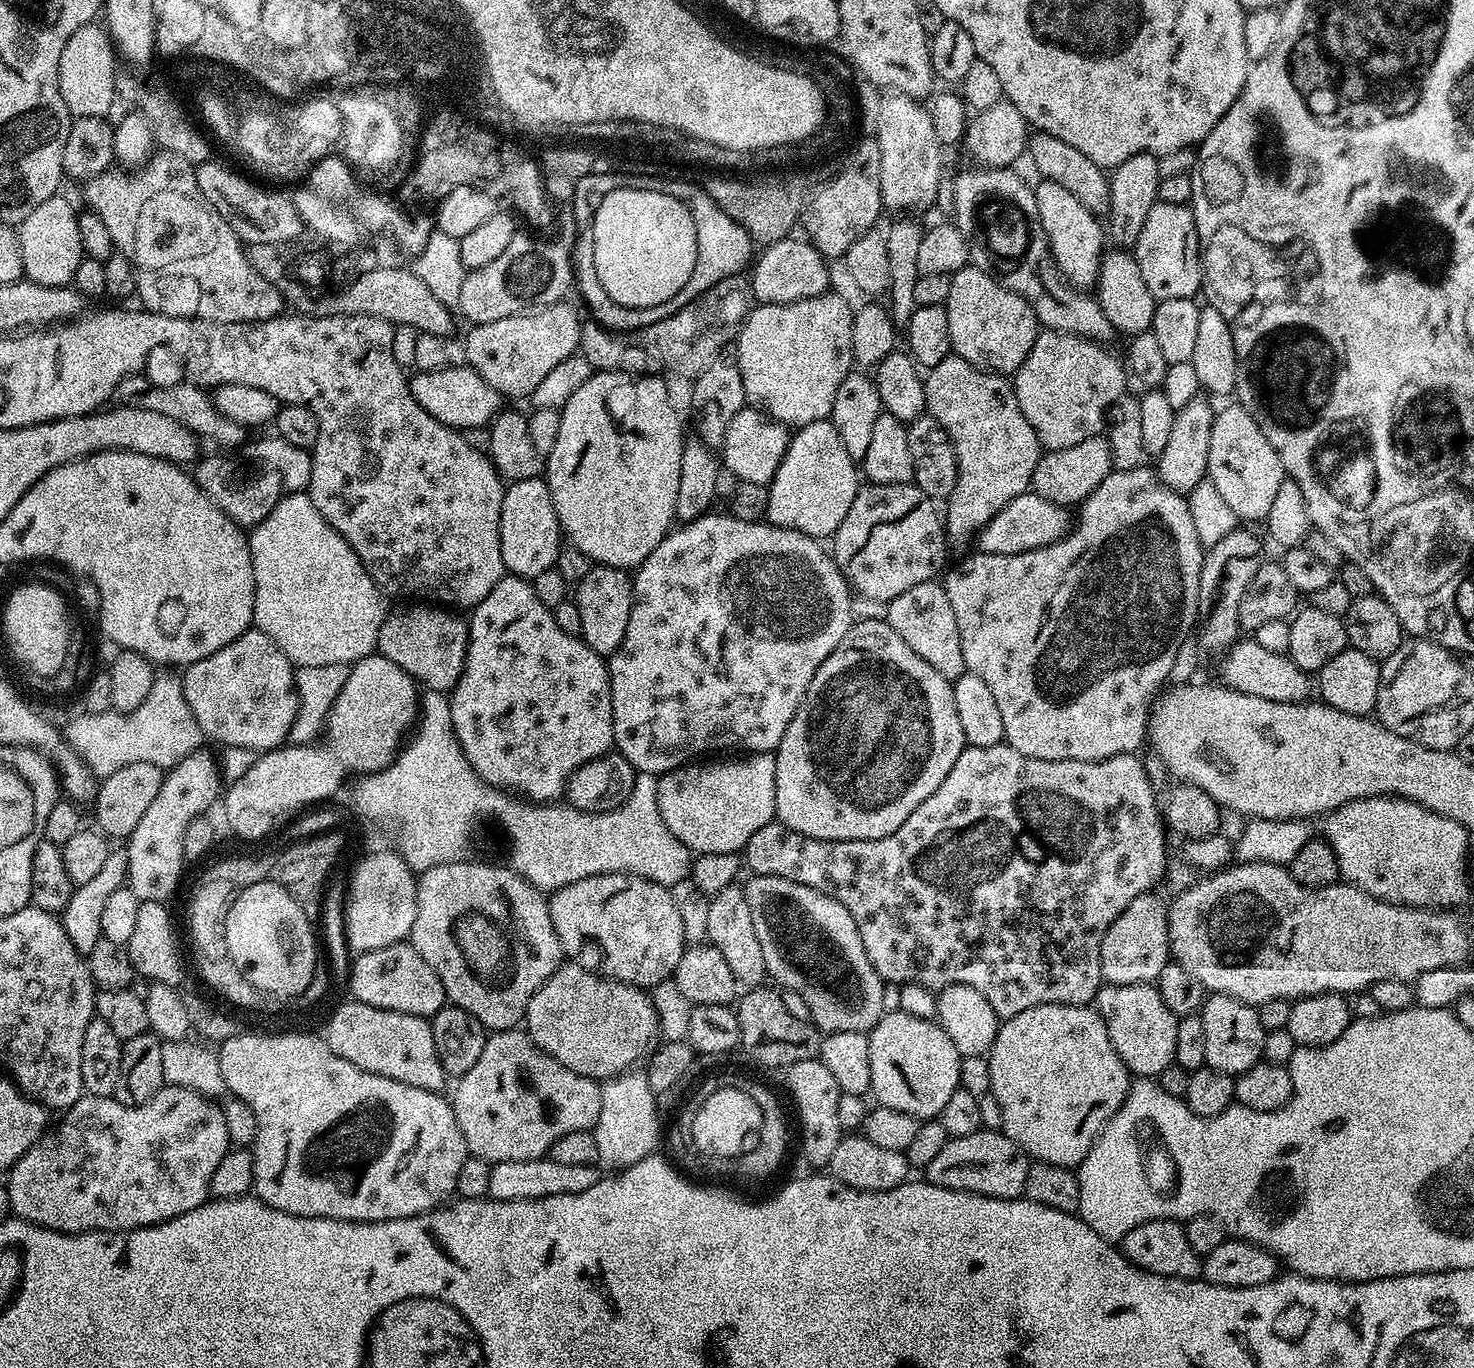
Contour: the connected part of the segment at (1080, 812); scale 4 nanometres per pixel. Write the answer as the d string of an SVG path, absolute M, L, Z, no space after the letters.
M1006 742L995 744L994 746L986 746L985 748L982 746L966 746L962 750L962 754L958 754L958 762L954 762L954 766L950 770L950 774L946 774L942 786L938 786L938 790L934 790L934 794L930 794L930 798L926 798L926 802L922 802L922 806L918 806L918 810L914 810L914 814L910 814L910 818L906 818L906 822L902 822L902 826L898 826L898 830L894 830L894 834L890 834L881 840L819 840L818 838L810 838L797 832L791 832L785 824L773 822L762 826L762 830L754 830L750 842L746 842L746 846L742 849L742 860L746 865L747 871L753 876L777 876L778 878L793 880L802 886L810 886L814 890L818 890L822 894L842 902L842 906L846 906L846 910L850 910L850 918L854 918L854 922L858 926L858 934L862 934L862 946L866 946L866 958L870 958L876 973L880 976L881 980L889 985L921 984L933 990L939 990L951 984L974 986L974 990L978 990L978 994L982 994L982 998L986 998L986 1002L990 1002L990 1006L994 1006L994 1010L1001 1021L1022 1014L1022 1010L1030 1010L1034 1006L1042 1006L1043 1004L1082 1004L1088 1006L1095 1001L1096 992L1102 987L1100 979L1102 974L1100 951L1102 950L1102 938L1106 934L1106 930L1114 922L1114 918L1118 918L1118 914L1122 914L1122 910L1126 910L1126 906L1130 906L1130 902L1134 902L1134 898L1149 895L1155 889L1152 887L1160 879L1162 881L1165 879L1170 867L1168 840L1164 837L1166 821L1162 815L1161 805L1159 803L1156 805L1156 792L1152 789L1152 780L1148 777L1148 772L1144 769L1144 764L1138 757L1139 755L1127 752L1126 754L1118 754L1117 756L1111 756L1105 760L1095 760L1094 762L1082 762L1081 760L1039 760L1038 758L1026 758L1026 754L1018 754L1018 750L1014 750Z

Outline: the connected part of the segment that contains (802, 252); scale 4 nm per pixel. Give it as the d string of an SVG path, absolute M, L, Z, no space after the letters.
M787 238L767 245L764 252L755 257L751 265L750 292L762 304L789 304L806 298L814 298L829 291L828 268L825 257L809 244L807 239Z

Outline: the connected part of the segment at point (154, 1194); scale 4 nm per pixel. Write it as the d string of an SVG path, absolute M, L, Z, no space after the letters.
M173 1084L162 1087L158 1090L158 1094L154 1094L154 1098L150 1098L150 1102L139 1104L138 1106L126 1107L122 1102L118 1102L112 1096L89 1096L87 1094L80 1097L78 1102L74 1102L63 1113L64 1116L60 1120L60 1125L53 1127L51 1130L41 1136L40 1141L34 1146L30 1146L30 1150L26 1150L26 1154L22 1154L22 1158L18 1158L18 1162L6 1173L6 1187L8 1190L8 1207L21 1220L29 1220L31 1224L37 1224L43 1228L49 1228L55 1232L67 1232L69 1234L74 1232L129 1232L135 1228L145 1228L146 1226L154 1226L166 1222L170 1218L178 1218L178 1214L186 1214L190 1210L194 1210L198 1206L206 1203L210 1196L210 1174L214 1174L214 1169L217 1168L218 1162L222 1162L224 1155L230 1150L228 1143L228 1135L226 1134L226 1118L224 1117L223 1107L215 1099L198 1094L194 1090L186 1090L182 1086L174 1086Z

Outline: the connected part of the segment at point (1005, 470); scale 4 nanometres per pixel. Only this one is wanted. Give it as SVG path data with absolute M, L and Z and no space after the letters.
M955 354L942 358L938 366L927 369L924 376L924 403L927 415L933 416L951 436L956 451L958 478L950 495L946 497L948 512L943 513L944 530L949 545L964 548L975 541L979 532L1018 494L1029 491L1032 487L1034 466L1038 466L1042 455L1040 440L1034 434L1034 426L1026 422L1022 406L1018 406L1016 390L1011 379L995 372L986 372L973 368L970 362Z

